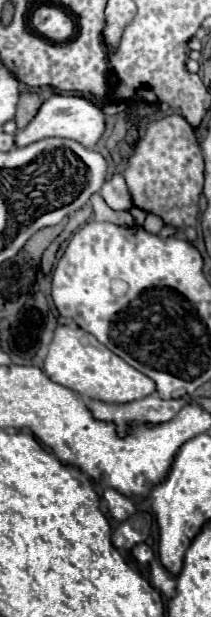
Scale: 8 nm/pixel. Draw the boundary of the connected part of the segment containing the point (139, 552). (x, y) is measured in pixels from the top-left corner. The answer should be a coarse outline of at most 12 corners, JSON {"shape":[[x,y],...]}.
{"shape":[[137,544],[131,550],[139,564],[149,564],[153,550],[147,544]]}

